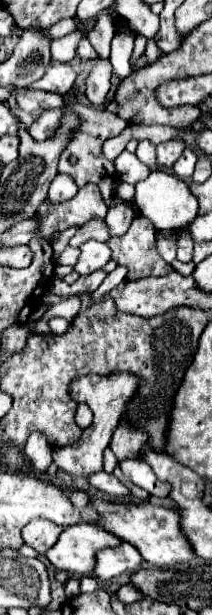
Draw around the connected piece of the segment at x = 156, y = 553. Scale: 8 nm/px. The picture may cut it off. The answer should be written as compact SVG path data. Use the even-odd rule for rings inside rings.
M90 497L88 503L94 507L98 513L98 525L100 529L116 535L120 541L126 541L134 545L142 559L148 561L154 567L172 567L174 563L186 563L194 557L194 551L188 543L188 539L180 531L180 519L174 509L170 507L156 507L148 503L138 503L138 505L124 505L122 501L110 501L102 497Z

